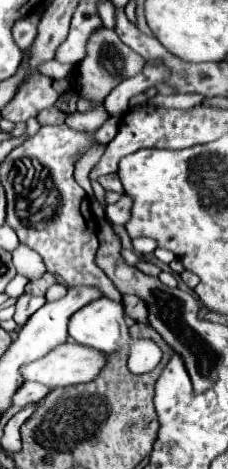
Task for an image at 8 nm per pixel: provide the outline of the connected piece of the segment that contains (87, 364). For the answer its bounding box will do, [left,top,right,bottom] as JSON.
[21,341,107,389]

